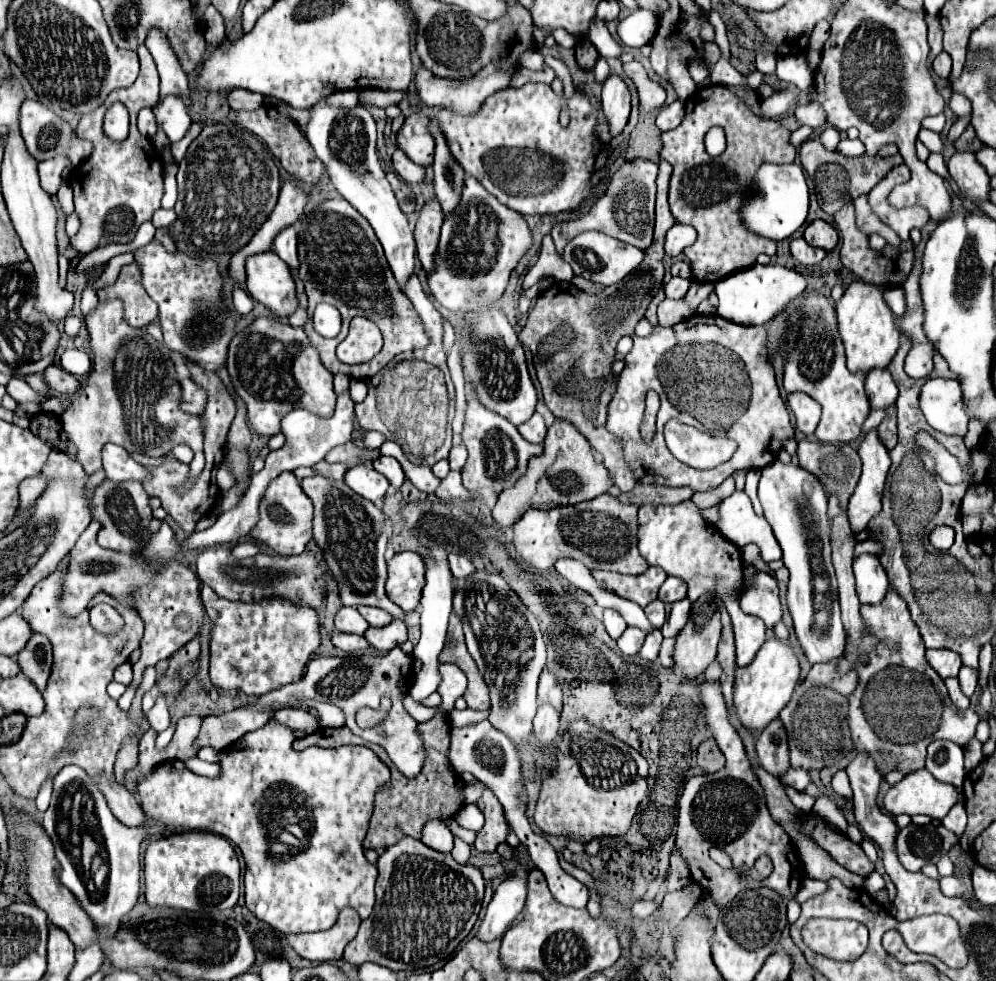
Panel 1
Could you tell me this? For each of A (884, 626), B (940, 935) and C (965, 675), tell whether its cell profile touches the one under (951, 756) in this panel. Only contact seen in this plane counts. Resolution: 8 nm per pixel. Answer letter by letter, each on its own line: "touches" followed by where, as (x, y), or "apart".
A: touches (940, 739)
B: apart
C: apart

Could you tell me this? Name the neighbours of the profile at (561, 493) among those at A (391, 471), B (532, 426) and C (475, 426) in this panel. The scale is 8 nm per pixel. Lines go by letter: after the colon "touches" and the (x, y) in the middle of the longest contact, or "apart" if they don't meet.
A: apart
B: touches (545, 435)
C: touches (525, 470)

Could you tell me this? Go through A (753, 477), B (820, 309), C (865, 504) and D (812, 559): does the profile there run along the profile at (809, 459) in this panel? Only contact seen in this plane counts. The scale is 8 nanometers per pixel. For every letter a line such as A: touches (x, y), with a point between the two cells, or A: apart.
A: apart
B: touches (829, 443)
C: touches (857, 482)
D: touches (814, 476)

